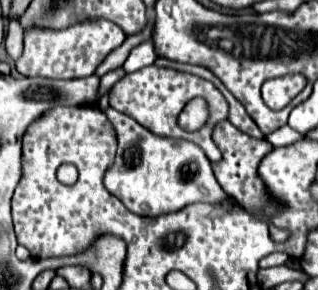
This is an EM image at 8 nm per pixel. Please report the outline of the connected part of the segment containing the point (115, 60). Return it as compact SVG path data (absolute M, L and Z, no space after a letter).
M149 20L149 24L147 24L147 28L143 28L143 32L139 32L139 34L135 34L135 36L129 36L119 48L115 48L99 66L97 66L97 70L95 70L95 76L103 76L103 74L107 74L109 70L115 70L115 68L121 68L123 66L123 62L127 60L127 56L129 56L129 52L131 52L131 48L135 48L137 44L141 44L141 42L145 42L145 40L149 40L151 38L151 30L153 30L153 20Z

